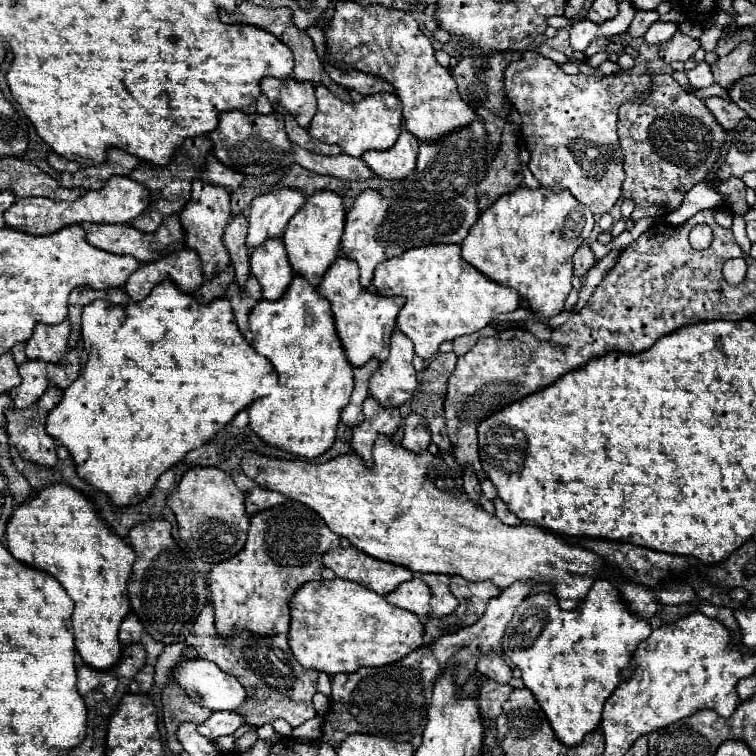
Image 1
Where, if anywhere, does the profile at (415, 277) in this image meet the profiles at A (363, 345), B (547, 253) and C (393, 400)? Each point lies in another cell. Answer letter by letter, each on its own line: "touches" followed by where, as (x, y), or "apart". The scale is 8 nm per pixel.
A: touches (391, 295)
B: touches (485, 274)
C: touches (408, 337)

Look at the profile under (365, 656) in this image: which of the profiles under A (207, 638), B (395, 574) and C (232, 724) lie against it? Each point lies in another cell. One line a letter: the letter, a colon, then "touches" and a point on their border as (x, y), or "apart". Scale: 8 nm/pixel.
A: touches (295, 657)
B: touches (361, 585)
C: apart

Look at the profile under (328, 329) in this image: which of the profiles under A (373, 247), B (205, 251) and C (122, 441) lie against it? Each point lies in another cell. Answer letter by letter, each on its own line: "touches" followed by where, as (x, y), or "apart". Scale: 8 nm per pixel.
A: apart
B: apart
C: touches (275, 374)

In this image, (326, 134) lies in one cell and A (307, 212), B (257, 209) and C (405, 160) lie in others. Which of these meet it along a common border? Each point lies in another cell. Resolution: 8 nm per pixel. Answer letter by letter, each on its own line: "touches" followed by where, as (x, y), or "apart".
A: apart
B: apart
C: touches (386, 148)

